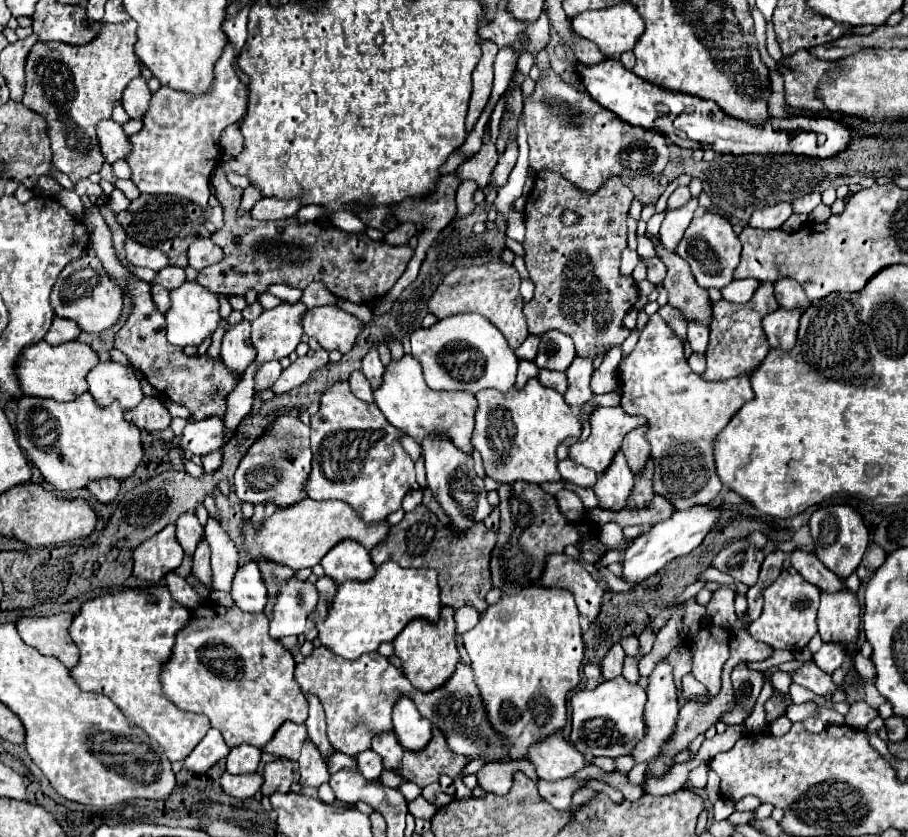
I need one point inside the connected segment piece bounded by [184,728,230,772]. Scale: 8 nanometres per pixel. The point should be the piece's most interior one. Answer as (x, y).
(212, 748)

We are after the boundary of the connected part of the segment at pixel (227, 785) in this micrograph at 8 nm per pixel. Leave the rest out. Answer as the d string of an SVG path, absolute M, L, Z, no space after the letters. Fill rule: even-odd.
M228 772L222 774L222 788L226 794L234 798L250 798L260 790L260 786L262 786L262 776L258 772L240 774L240 776L234 776Z

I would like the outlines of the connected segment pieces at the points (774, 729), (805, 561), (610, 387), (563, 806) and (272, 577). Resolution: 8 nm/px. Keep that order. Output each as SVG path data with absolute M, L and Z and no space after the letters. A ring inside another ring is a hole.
M780 716L780 718L776 718L776 720L770 724L770 732L776 734L776 736L782 736L782 734L786 734L786 732L790 730L790 726L792 726L792 722L788 722L786 716Z
M794 550L790 554L790 564L792 568L796 568L804 578L808 578L810 584L818 586L820 590L826 592L834 592L840 590L844 584L840 578L836 578L836 574L832 574L816 556L814 552L804 552L804 550Z
M612 346L612 350L606 352L602 364L596 368L596 372L590 378L590 390L594 394L606 394L614 392L618 388L618 362L622 358L620 346Z
M566 778L560 782L544 782L544 780L536 780L540 794L552 804L556 806L556 810L570 810L570 798L572 794L584 784L584 780L576 780L576 778Z
M260 560L258 562L258 568L262 572L262 578L266 582L266 588L268 588L268 594L276 594L276 588L280 582L284 582L286 578L290 578L294 572L292 568L284 568L284 566L278 566L278 564L272 564L272 562L266 562L266 560Z

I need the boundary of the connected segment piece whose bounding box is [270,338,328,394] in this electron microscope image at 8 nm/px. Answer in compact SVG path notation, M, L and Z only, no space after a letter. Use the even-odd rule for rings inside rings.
M310 338L310 340L308 340L308 346L310 346L312 352L306 354L306 356L302 356L302 358L296 358L288 368L282 370L280 378L270 386L270 390L272 390L274 394L290 392L292 388L296 388L296 386L300 386L302 382L306 382L308 376L310 376L310 372L314 372L316 368L328 364L328 352L326 352L322 346L318 346L316 340Z

